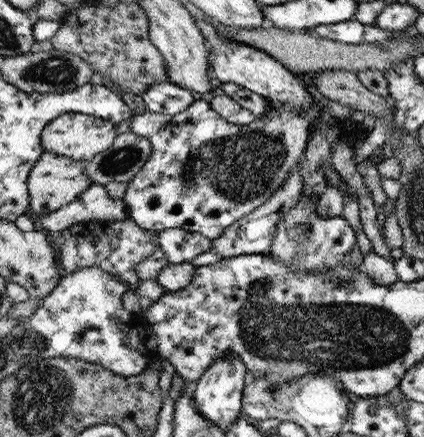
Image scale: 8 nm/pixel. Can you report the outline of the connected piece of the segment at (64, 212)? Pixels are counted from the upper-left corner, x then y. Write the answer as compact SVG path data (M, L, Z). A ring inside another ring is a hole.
M93 183L78 197L78 200L73 200L35 219L38 228L59 232L75 222L92 219L123 219L126 214L127 206L122 200L111 201L105 193L104 186Z

